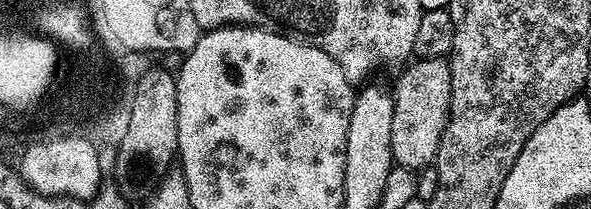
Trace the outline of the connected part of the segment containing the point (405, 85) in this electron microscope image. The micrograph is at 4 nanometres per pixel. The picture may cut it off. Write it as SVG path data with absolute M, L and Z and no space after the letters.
M418 58L407 63L402 70L398 85L392 88L392 154L397 167L421 170L433 165L438 158L440 138L444 134L452 98L450 65L442 58Z

